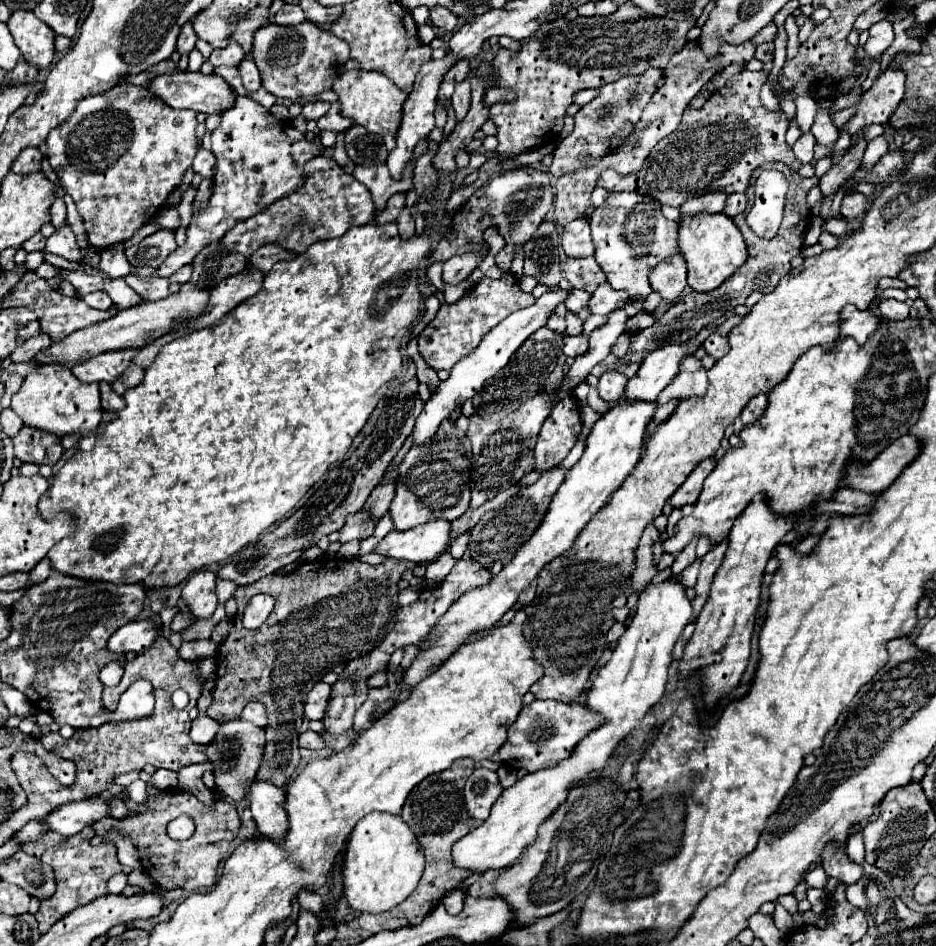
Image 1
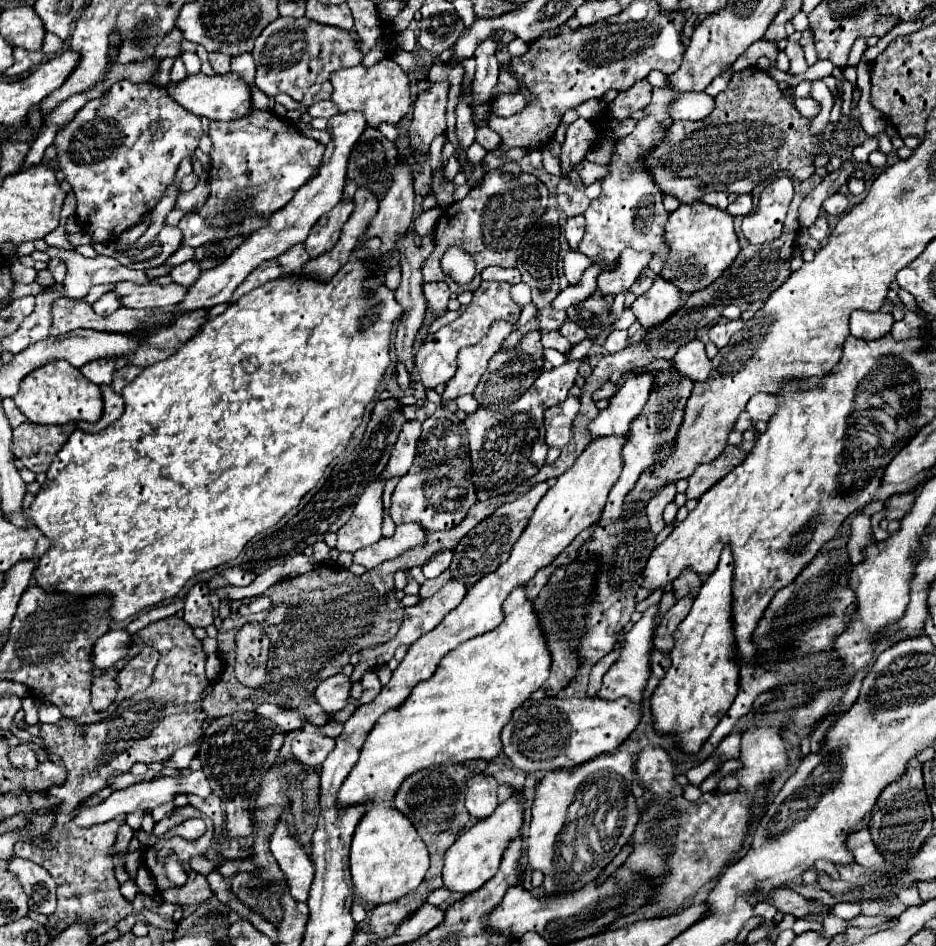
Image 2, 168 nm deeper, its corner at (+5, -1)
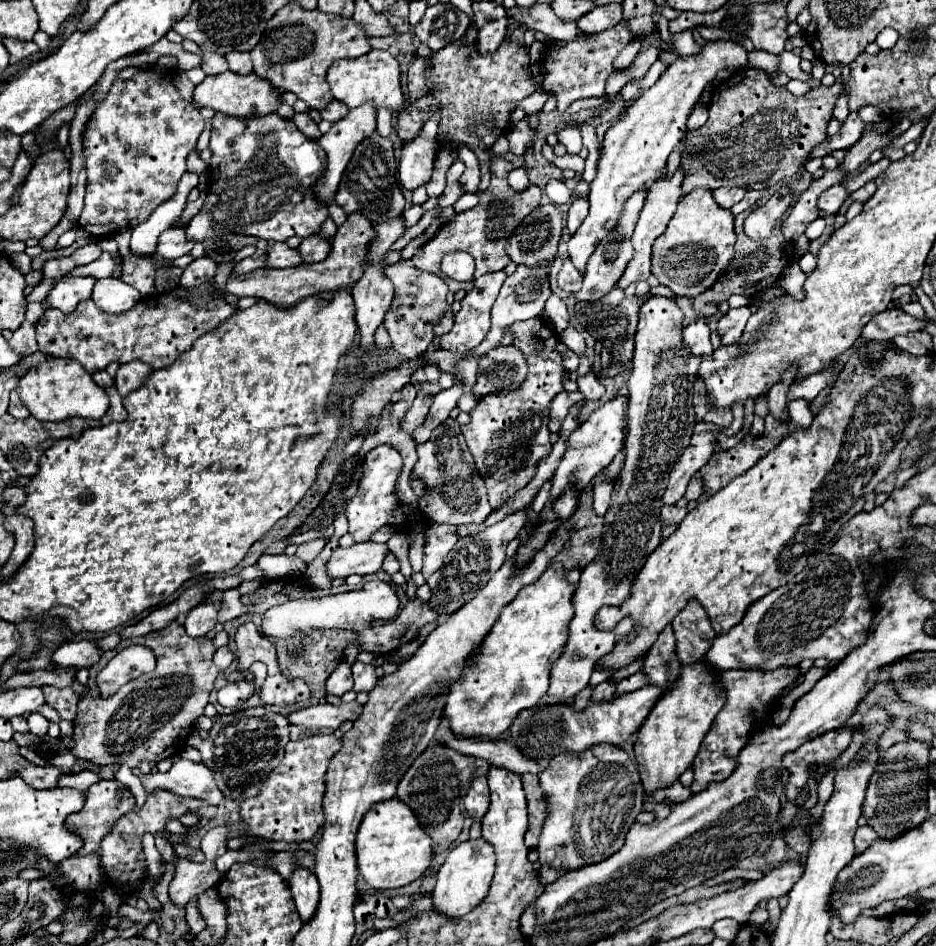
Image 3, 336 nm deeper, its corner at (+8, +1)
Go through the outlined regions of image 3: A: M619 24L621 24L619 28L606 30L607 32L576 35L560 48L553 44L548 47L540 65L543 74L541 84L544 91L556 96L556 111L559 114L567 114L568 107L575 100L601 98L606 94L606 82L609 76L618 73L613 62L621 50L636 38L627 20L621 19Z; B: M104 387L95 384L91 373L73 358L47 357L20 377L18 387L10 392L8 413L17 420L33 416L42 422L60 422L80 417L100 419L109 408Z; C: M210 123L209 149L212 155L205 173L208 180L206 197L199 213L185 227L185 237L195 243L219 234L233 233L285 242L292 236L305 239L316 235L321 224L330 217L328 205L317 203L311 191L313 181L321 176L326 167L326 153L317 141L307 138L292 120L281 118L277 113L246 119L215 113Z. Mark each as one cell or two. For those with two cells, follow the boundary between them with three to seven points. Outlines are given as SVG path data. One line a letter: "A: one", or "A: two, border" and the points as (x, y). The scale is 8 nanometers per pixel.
A: one
B: two, border (16, 388), (20, 401), (30, 415)
C: one

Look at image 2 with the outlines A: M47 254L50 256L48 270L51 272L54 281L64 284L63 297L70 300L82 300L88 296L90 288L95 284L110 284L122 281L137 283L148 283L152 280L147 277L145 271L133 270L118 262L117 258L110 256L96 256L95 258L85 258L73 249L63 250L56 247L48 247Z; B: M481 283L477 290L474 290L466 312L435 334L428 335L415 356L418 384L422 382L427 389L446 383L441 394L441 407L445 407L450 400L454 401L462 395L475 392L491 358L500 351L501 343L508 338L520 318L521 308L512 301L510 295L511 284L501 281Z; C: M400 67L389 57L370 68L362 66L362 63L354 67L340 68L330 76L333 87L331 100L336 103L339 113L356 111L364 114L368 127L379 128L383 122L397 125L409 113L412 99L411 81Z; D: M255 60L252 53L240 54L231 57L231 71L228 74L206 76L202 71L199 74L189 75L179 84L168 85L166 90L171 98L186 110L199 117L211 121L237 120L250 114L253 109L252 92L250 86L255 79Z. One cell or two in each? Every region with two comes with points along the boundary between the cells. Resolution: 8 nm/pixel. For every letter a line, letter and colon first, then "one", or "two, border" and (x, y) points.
A: two, border (51, 257), (56, 256), (64, 262), (66, 271), (62, 282)
B: two, border (514, 325), (499, 318), (476, 343), (463, 347), (456, 355), (455, 373), (446, 383)
C: one
D: two, border (230, 71), (240, 78), (250, 85)

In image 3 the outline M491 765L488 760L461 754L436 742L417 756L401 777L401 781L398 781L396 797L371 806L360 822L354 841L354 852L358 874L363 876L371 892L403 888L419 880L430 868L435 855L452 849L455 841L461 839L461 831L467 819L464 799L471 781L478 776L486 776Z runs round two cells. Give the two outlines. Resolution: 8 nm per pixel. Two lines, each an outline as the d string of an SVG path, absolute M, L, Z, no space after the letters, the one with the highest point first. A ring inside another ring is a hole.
M434 742L417 756L401 781L398 781L396 797L413 811L421 828L430 836L433 841L432 855L452 849L455 841L461 839L461 831L467 819L465 795L471 781L478 776L486 776L491 765L488 760L461 754L444 744Z
M397 797L371 806L360 822L354 841L358 874L373 893L403 888L419 880L431 866L432 849L430 836L421 828L413 811Z

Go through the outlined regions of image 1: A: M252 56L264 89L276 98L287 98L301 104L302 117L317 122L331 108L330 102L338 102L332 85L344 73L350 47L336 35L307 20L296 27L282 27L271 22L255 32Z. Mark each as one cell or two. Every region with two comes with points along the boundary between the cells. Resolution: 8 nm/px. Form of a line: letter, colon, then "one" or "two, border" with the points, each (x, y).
A: two, border (329, 102), (317, 99), (302, 105)

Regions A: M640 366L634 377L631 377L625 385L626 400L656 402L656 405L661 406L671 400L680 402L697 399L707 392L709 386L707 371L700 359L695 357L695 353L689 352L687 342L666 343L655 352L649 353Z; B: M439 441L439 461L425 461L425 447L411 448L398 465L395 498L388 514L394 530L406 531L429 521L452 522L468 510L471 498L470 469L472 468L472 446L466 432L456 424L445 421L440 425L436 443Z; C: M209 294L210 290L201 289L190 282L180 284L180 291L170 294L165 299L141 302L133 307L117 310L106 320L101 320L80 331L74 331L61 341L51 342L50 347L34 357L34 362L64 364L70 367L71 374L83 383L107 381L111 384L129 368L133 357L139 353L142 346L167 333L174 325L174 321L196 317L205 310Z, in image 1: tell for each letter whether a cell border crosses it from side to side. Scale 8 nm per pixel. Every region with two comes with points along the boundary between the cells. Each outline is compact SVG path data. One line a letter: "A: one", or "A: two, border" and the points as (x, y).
A: two, border (694, 356), (689, 355), (677, 367), (675, 376), (658, 393), (656, 402)
B: one
C: two, border (139, 348), (119, 348), (94, 353), (77, 361), (70, 367)

